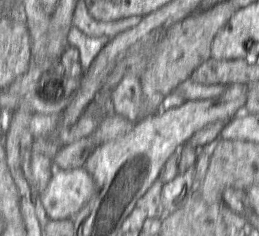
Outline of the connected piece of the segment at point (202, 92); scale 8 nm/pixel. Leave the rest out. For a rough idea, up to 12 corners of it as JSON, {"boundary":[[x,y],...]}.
{"boundary":[[188,78],[163,99],[159,111],[185,100],[217,97],[224,84],[204,85]]}

